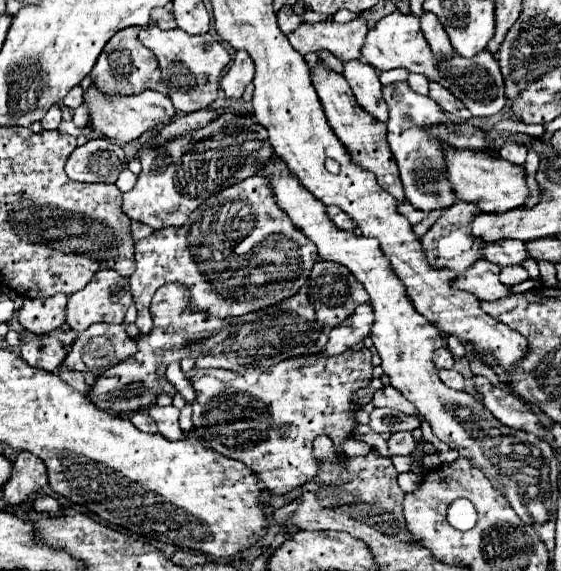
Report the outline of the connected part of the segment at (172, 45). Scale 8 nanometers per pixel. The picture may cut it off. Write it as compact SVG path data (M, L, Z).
M145 27L139 33L139 41L157 55L163 83L167 85L169 97L179 111L191 113L205 109L219 97L219 79L225 67L229 65L231 57L227 49L213 39L211 33L185 35L185 31L181 29L161 31L159 27L151 27L151 29Z

